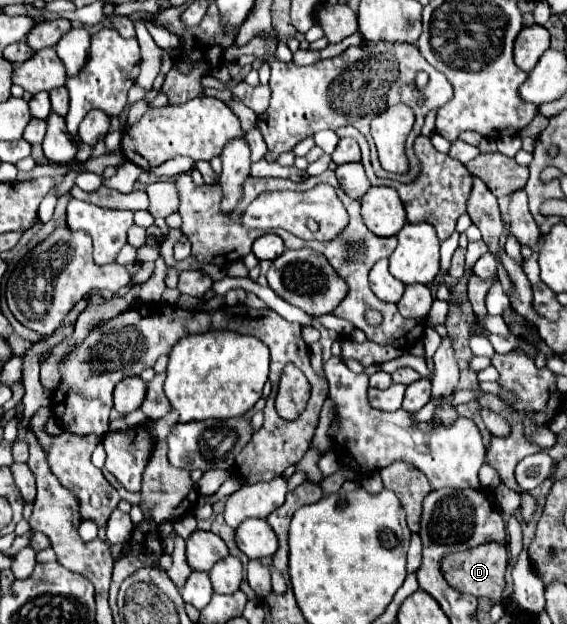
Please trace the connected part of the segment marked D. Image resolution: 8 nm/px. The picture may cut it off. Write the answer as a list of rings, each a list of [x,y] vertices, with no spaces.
[[[490,542],[490,544],[480,544],[472,550],[464,550],[464,552],[452,552],[448,556],[444,556],[442,562],[442,574],[446,578],[446,582],[454,588],[460,590],[464,594],[472,594],[476,598],[480,596],[488,596],[494,604],[500,602],[500,596],[505,590],[505,571],[508,566],[508,548],[506,545]]]

